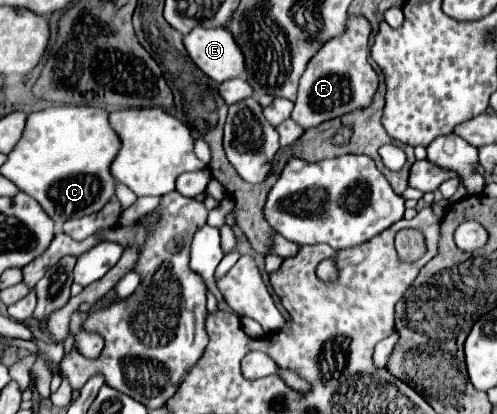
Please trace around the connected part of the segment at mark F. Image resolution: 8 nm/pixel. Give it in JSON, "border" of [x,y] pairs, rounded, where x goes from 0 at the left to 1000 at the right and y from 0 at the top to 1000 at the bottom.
{"border":[[[698,39],[694,77],[678,92],[666,92],[646,111],[646,121],[622,145],[618,169],[602,198],[602,227],[586,285],[610,304],[626,309],[646,295],[682,285],[710,266],[734,266],[746,256],[751,227],[763,213],[763,184],[742,155],[742,87],[746,58],[730,39]]]}

